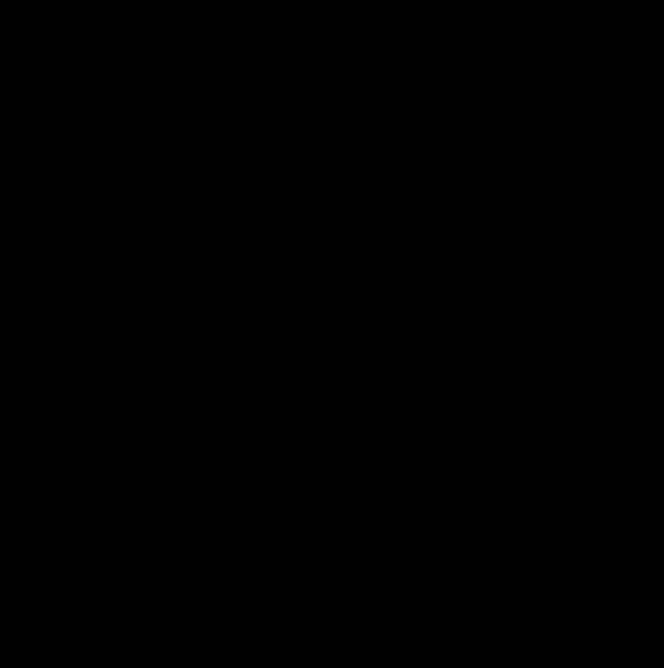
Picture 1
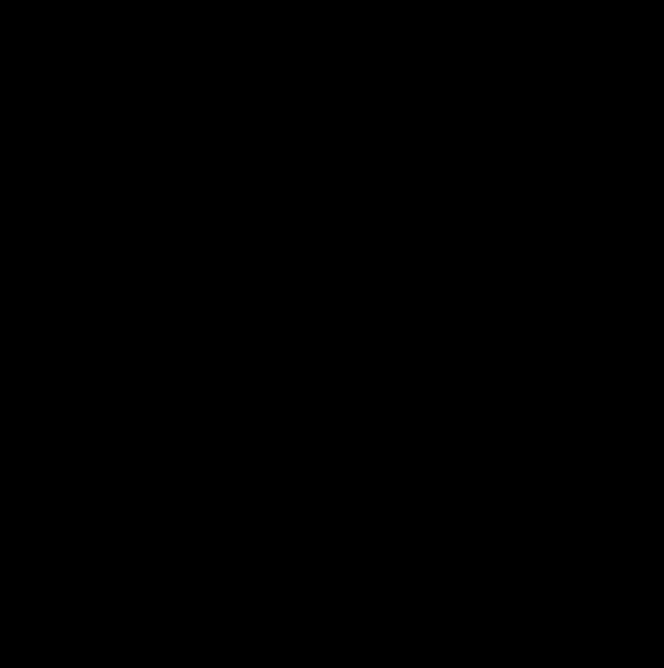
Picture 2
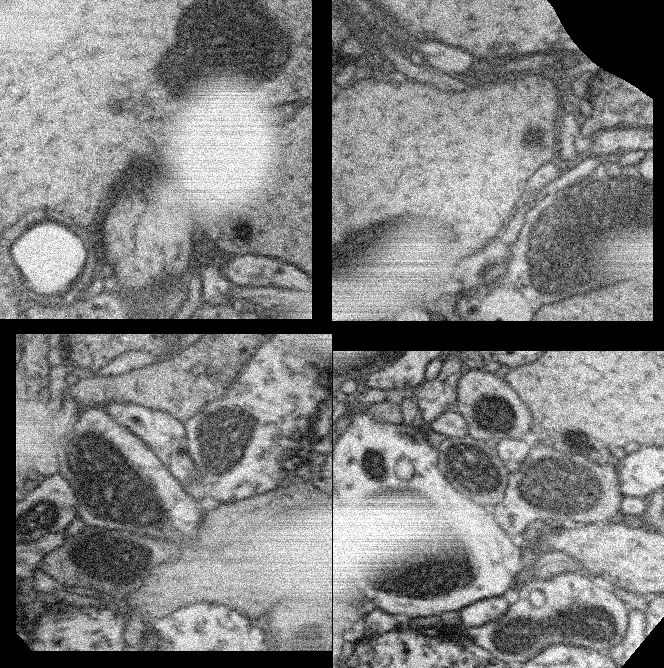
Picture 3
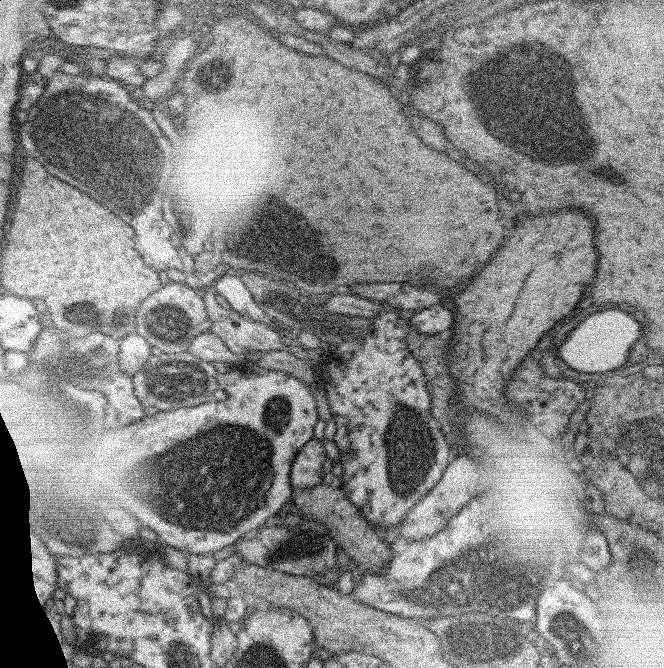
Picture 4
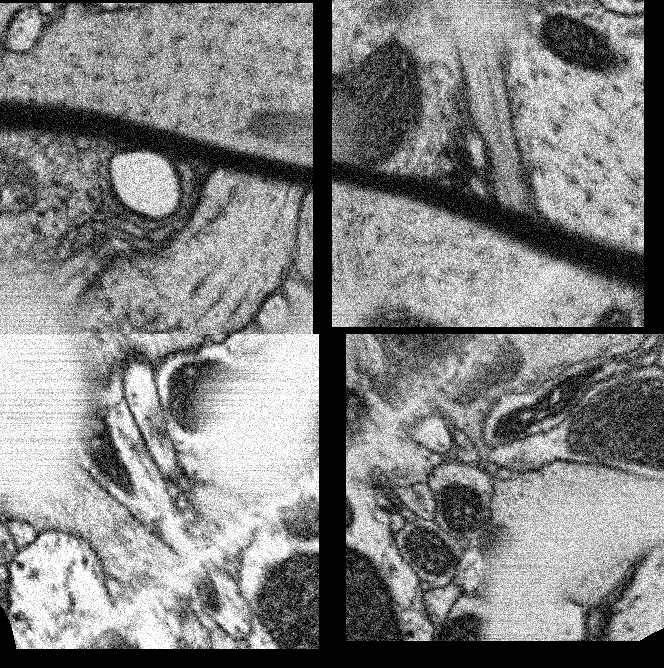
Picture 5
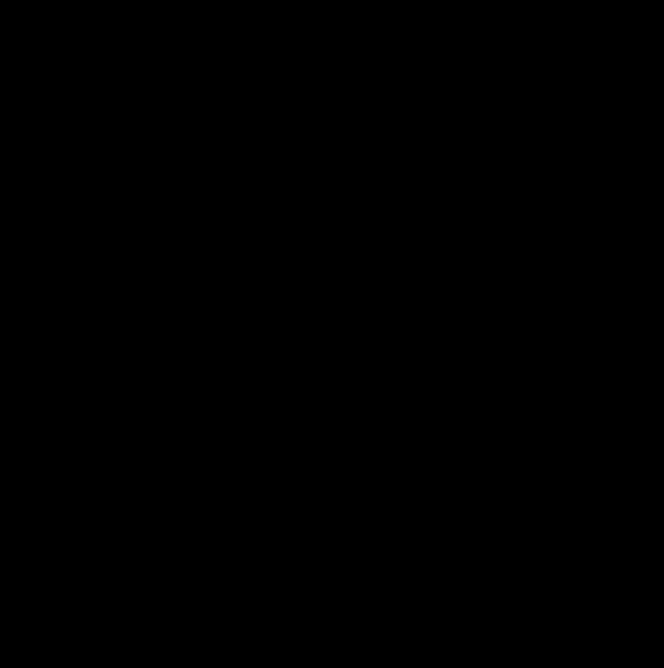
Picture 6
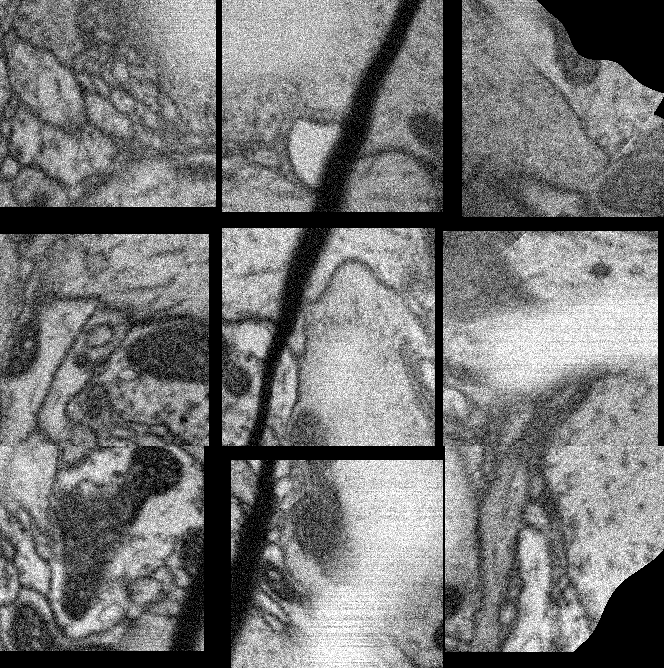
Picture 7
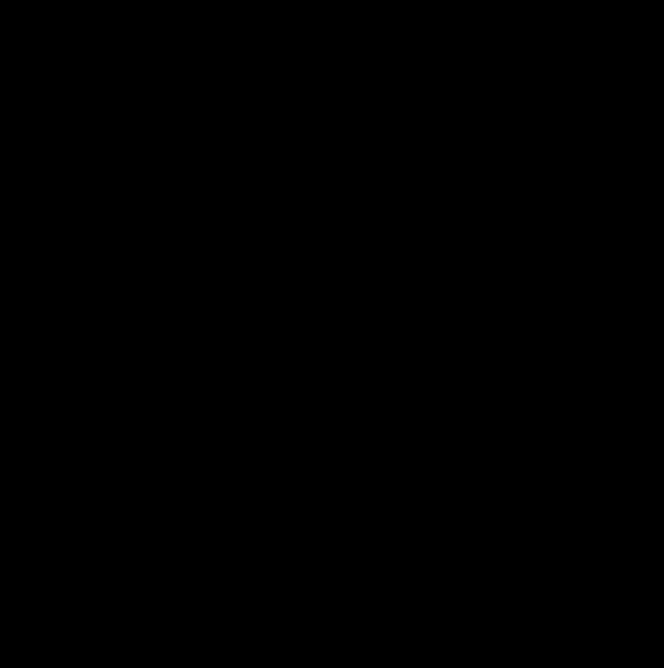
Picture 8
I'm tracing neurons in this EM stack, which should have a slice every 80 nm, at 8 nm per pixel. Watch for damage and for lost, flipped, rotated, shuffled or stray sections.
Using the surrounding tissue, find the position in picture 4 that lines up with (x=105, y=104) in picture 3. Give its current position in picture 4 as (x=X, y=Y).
(x=626, y=187)

